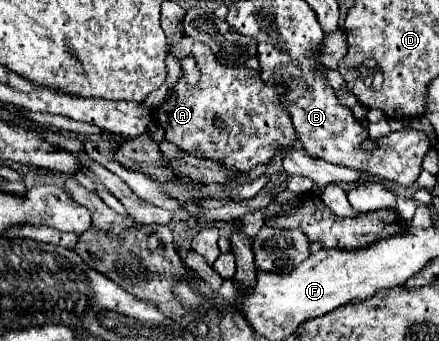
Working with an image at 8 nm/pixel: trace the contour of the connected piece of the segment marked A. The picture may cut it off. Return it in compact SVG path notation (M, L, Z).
M187 35L171 47L171 53L179 61L191 55L201 77L195 85L189 85L179 77L167 99L153 109L157 123L165 129L167 141L175 143L189 155L225 163L239 173L249 173L253 167L269 163L277 153L295 145L297 133L289 111L281 101L281 93L285 93L283 85L265 83L259 77L259 71L249 69L247 65L223 67L205 43Z

